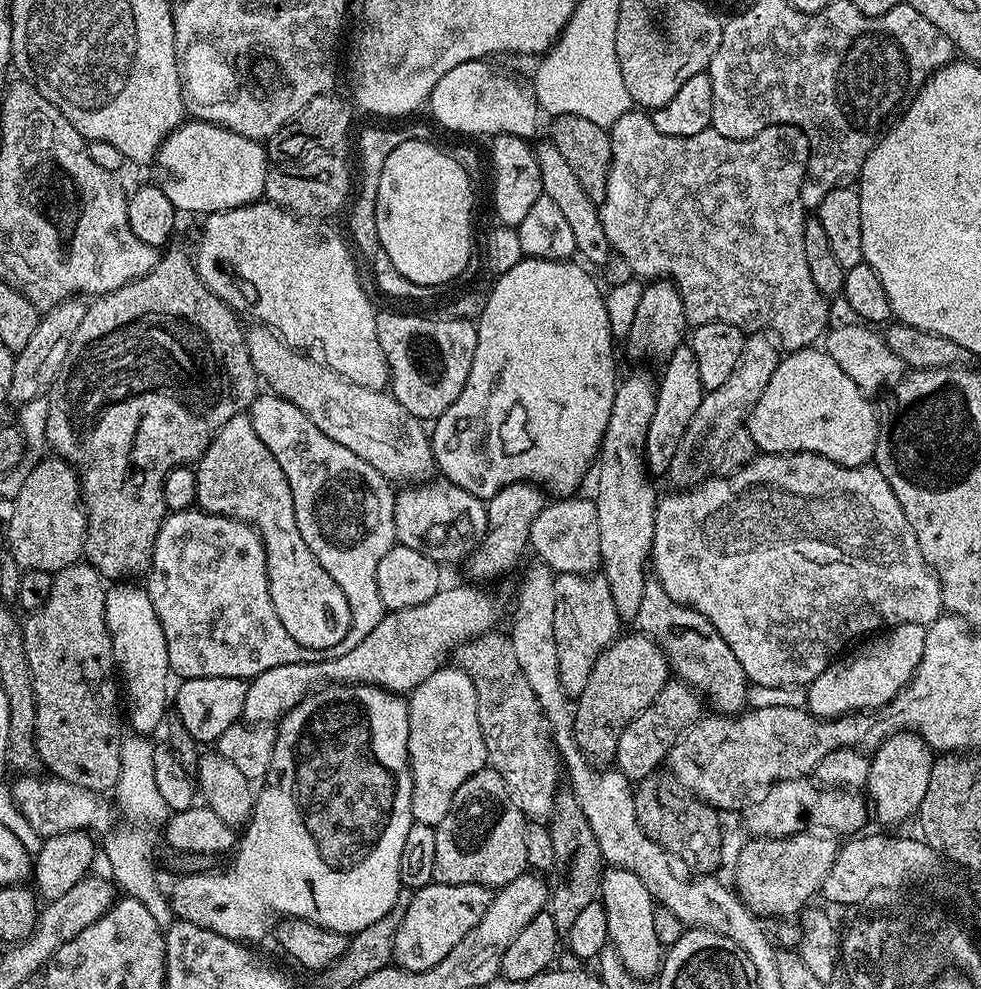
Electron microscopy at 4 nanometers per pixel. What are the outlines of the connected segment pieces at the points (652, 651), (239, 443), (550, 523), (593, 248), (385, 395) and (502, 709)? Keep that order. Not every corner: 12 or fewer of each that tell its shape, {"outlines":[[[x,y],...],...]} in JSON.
{"outlines":[[[621,635],[575,701],[589,761],[615,761],[622,730],[669,682],[650,637]],[[246,414],[194,471],[203,511],[264,539],[270,602],[322,654],[350,602],[310,554],[290,482]],[[556,498],[528,543],[559,574],[600,568],[595,499]],[[550,140],[533,152],[543,195],[562,210],[579,259],[612,252],[597,201]],[[271,328],[250,362],[326,438],[378,474],[433,475],[429,429],[387,391],[342,378]],[[512,641],[461,644],[488,764],[525,817],[552,815],[562,764]]]}

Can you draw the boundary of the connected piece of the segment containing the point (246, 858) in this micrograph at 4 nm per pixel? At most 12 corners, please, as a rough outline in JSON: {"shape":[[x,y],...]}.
{"shape":[[329,684],[280,717],[225,872],[175,919],[355,934],[402,890],[408,701]]}

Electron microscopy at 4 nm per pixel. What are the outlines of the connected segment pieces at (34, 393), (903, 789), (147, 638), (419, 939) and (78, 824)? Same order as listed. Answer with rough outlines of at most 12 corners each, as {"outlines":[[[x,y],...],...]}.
{"outlines":[[[83,299],[41,315],[15,353],[8,400],[44,396],[73,348]],[[897,730],[870,756],[866,796],[884,824],[920,811],[932,747]],[[147,587],[106,591],[126,720],[152,734],[170,708],[162,622]],[[483,884],[412,892],[392,959],[411,972],[438,966],[478,922]],[[20,774],[12,801],[42,837],[107,833],[113,805],[44,774]]]}

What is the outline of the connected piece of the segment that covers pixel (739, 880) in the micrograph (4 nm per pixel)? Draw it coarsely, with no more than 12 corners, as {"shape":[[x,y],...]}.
{"shape":[[837,837],[749,839],[734,891],[757,916],[795,917],[831,872]]}

